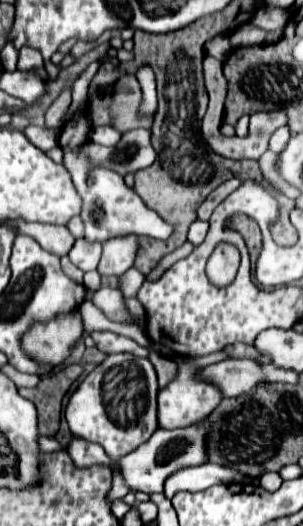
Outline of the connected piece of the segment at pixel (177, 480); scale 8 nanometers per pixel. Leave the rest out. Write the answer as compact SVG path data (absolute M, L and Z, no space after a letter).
M207 464L207 466L195 466L191 470L179 470L179 474L173 474L167 478L165 496L169 500L177 490L207 490L209 486L217 484L229 484L229 482L245 482L245 474L231 468L231 466L219 466L219 464Z

